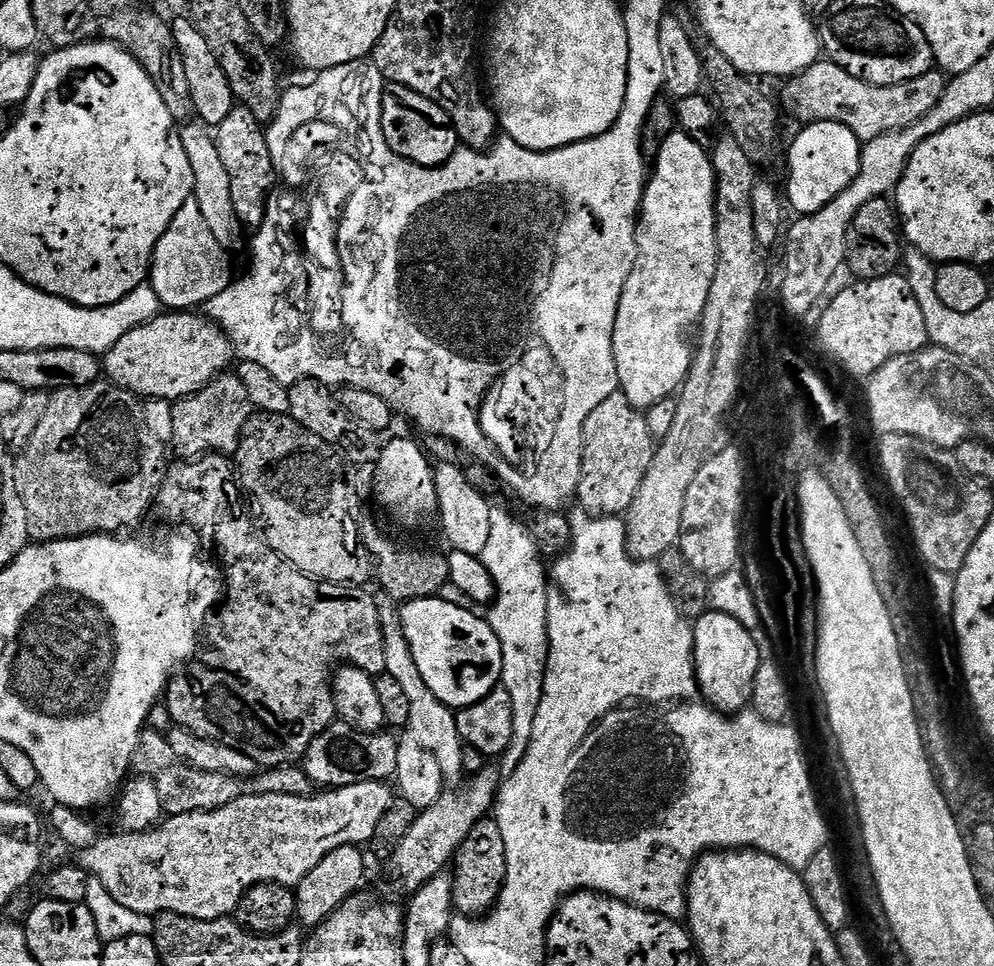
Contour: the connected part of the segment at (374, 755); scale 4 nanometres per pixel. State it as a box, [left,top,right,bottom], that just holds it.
[302,722,398,790]

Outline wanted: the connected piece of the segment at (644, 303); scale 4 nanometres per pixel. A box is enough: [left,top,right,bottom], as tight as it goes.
[614,130,716,410]

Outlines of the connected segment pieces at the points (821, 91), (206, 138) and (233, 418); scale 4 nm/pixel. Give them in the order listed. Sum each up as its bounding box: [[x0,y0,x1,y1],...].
[[783,58,949,142],[180,122,242,250],[170,374,254,460]]

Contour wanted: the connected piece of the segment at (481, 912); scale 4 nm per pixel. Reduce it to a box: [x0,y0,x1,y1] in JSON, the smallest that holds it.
[450,818,506,918]

